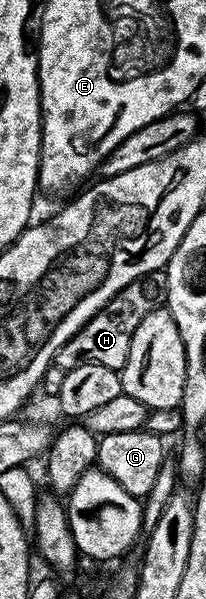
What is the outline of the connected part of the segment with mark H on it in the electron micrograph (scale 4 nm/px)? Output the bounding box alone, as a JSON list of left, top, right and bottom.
[54,272,167,371]

